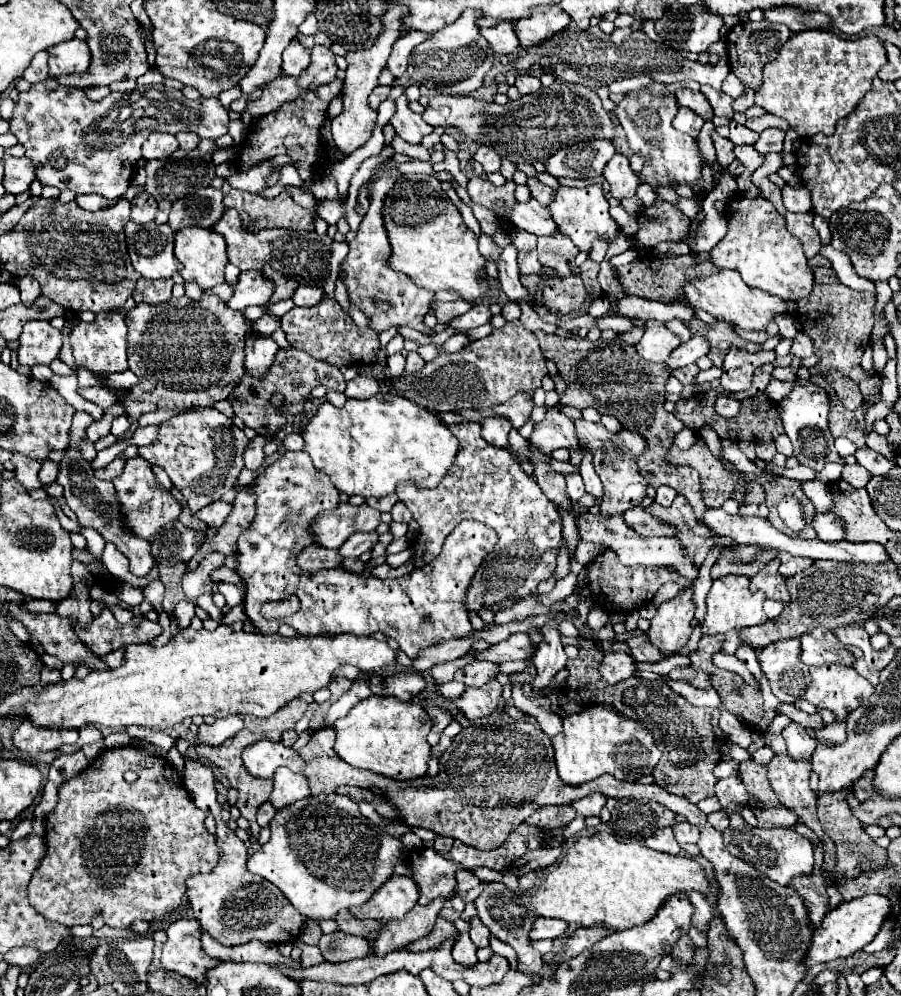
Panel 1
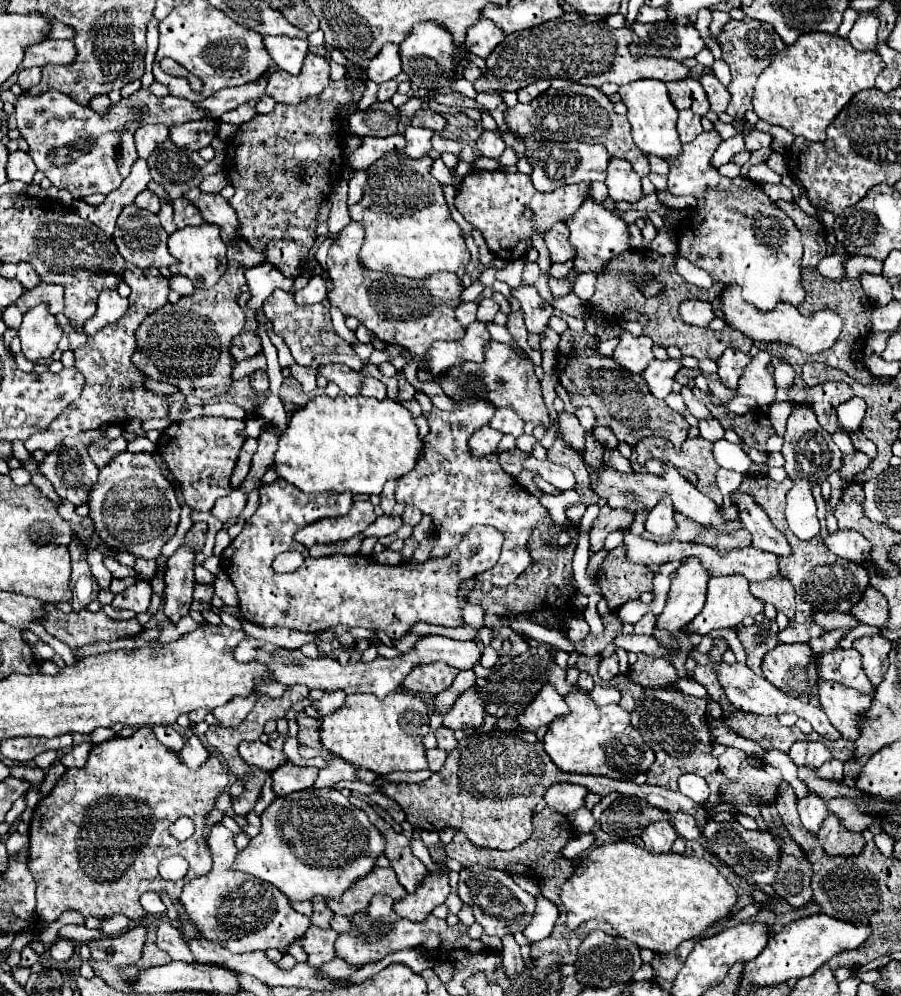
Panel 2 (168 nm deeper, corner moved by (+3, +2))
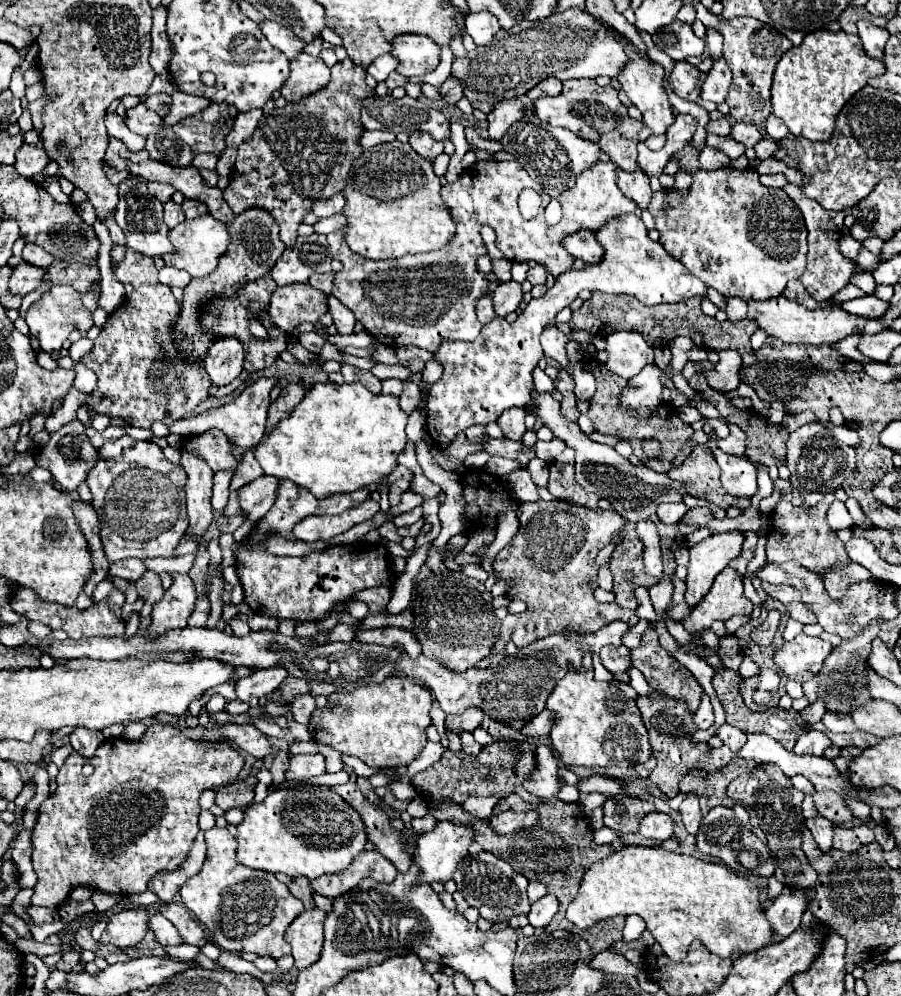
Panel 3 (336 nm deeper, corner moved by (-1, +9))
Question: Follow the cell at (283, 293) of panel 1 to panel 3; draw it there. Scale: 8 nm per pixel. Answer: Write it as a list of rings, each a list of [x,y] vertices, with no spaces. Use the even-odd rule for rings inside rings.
[[[345,58],[343,62],[337,62],[331,68],[329,84],[325,88],[313,92],[311,96],[305,96],[303,104],[287,104],[285,108],[273,108],[269,114],[265,114],[259,120],[259,124],[255,128],[255,134],[249,140],[249,146],[247,146],[247,142],[239,146],[235,172],[233,172],[237,176],[233,176],[231,184],[223,192],[225,202],[231,206],[231,210],[235,214],[243,212],[245,208],[251,208],[251,206],[265,208],[279,222],[281,240],[289,248],[295,246],[297,228],[299,228],[303,216],[307,212],[311,212],[311,206],[317,200],[327,200],[333,194],[343,190],[343,184],[345,184],[345,180],[349,176],[353,158],[363,154],[359,138],[361,138],[361,134],[365,130],[361,126],[359,112],[361,112],[363,98],[369,98],[369,96],[375,94],[367,86],[365,76],[367,76],[365,68],[359,68],[349,58]]]

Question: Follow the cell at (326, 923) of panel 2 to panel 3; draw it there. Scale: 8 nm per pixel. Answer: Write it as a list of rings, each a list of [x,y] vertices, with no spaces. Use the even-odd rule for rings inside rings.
[[[295,876],[291,878],[291,884],[289,884],[289,890],[295,898],[299,898],[305,908],[315,908],[315,902],[313,902],[313,890],[309,886],[309,880],[305,876]]]

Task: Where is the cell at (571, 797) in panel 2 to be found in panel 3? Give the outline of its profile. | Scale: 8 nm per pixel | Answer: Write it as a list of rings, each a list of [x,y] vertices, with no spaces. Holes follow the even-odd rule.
[[[537,746],[535,748],[537,766],[523,782],[523,788],[539,798],[553,798],[561,788],[561,780],[557,778],[557,760],[553,758],[551,746]]]

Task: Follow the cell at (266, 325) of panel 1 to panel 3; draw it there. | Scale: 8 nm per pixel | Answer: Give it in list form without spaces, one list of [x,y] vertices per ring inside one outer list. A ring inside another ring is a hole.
[[[239,340],[215,342],[207,352],[205,368],[213,386],[227,386],[243,370],[243,344]]]

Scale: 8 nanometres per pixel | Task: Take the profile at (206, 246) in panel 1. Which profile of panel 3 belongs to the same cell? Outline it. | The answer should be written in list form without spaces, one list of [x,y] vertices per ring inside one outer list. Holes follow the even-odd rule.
[[[211,214],[197,216],[193,220],[185,220],[177,228],[169,230],[169,240],[173,244],[173,252],[161,256],[166,266],[172,266],[178,269],[187,270],[191,276],[207,276],[217,268],[219,256],[225,252],[229,244],[229,234],[227,226],[219,220],[213,220]]]

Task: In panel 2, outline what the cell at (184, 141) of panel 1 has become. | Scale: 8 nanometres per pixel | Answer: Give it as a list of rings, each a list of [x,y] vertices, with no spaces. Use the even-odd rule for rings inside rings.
[[[201,119],[171,127],[169,137],[177,147],[183,147],[187,151],[199,151],[201,147],[207,147],[211,143],[211,139],[217,135],[217,129],[219,123],[215,119]]]

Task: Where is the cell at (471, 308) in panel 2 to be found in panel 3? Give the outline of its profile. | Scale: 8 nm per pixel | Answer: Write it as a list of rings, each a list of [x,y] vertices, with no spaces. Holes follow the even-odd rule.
[[[483,296],[483,298],[477,302],[477,318],[479,318],[483,324],[487,324],[487,322],[491,322],[495,316],[497,316],[497,314],[495,314],[495,310],[493,310],[493,300],[491,300],[489,296]]]

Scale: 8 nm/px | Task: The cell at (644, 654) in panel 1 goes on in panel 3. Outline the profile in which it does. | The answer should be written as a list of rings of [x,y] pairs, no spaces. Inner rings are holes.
[[[649,624],[649,628],[645,630],[645,634],[643,634],[643,638],[641,638],[641,646],[635,648],[635,650],[631,652],[631,656],[633,656],[635,668],[643,672],[645,680],[647,680],[659,694],[663,694],[663,696],[667,696],[667,698],[673,698],[673,700],[683,700],[683,702],[687,702],[689,712],[693,712],[693,714],[697,712],[699,702],[701,702],[701,696],[703,696],[703,688],[699,686],[699,682],[695,680],[695,676],[693,676],[685,666],[681,666],[675,658],[671,658],[671,656],[661,648],[653,624]]]

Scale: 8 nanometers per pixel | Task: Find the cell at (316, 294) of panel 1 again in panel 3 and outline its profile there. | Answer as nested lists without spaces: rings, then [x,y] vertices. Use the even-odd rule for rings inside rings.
[[[329,272],[329,274],[313,274],[311,278],[309,278],[309,284],[311,286],[315,286],[317,290],[321,290],[321,292],[325,292],[325,294],[331,294],[331,288],[333,288],[333,272]]]

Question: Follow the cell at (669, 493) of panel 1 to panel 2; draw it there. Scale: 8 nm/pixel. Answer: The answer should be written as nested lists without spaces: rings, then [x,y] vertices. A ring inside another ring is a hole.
[[[661,499],[649,513],[649,519],[645,523],[645,529],[655,533],[655,535],[669,535],[671,529],[675,527],[673,523],[673,505],[671,499]]]

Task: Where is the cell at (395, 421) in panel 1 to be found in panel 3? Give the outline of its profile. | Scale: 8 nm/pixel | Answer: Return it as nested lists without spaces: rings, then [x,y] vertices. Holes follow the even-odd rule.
[[[315,384],[303,396],[303,400],[291,410],[285,420],[265,434],[259,446],[253,450],[263,472],[287,478],[307,490],[317,498],[327,498],[337,492],[353,492],[357,488],[369,486],[371,482],[379,482],[383,476],[389,476],[397,466],[397,456],[403,450],[407,436],[407,414],[399,408],[399,398],[391,394],[371,394],[363,384]]]

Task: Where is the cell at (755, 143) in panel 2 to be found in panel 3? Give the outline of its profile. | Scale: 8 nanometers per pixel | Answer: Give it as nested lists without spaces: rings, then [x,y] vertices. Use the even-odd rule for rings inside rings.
[[[735,122],[735,124],[731,126],[729,138],[733,138],[735,142],[741,142],[741,144],[745,144],[747,148],[753,148],[753,146],[755,146],[755,144],[761,140],[761,134],[759,134],[759,130],[757,130],[753,124]]]

